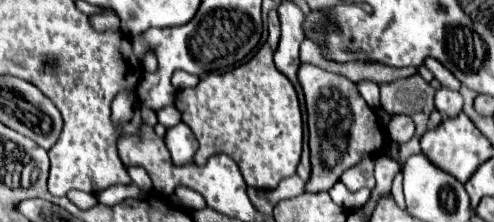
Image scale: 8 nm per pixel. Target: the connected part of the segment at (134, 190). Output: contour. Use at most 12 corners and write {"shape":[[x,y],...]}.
{"shape":[[134,184],[114,185],[97,194],[98,202],[114,206],[128,198],[139,199]]}

